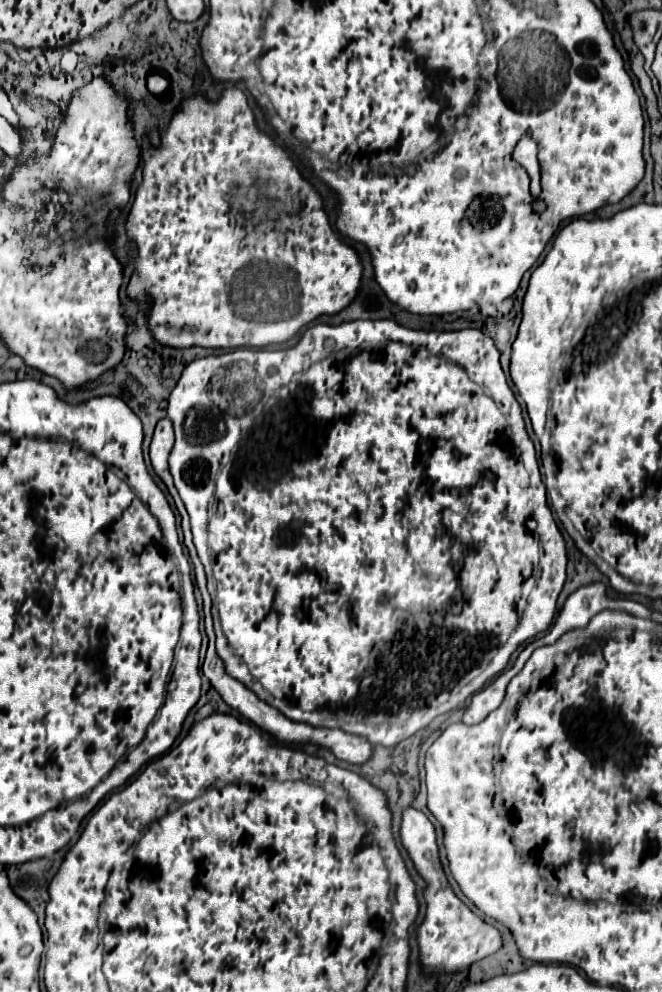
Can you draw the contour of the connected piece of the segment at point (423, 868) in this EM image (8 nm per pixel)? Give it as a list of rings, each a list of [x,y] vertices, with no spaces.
[[[406,808],[402,812],[402,824],[400,824],[400,842],[404,850],[408,852],[410,860],[414,862],[416,872],[424,878],[424,900],[426,900],[426,916],[422,924],[416,930],[416,942],[420,950],[420,966],[424,976],[440,976],[440,974],[456,974],[468,970],[474,962],[494,954],[502,946],[502,938],[498,930],[486,922],[482,922],[476,914],[472,914],[466,904],[456,898],[452,892],[440,858],[438,858],[438,846],[434,836],[432,822],[418,810]]]

